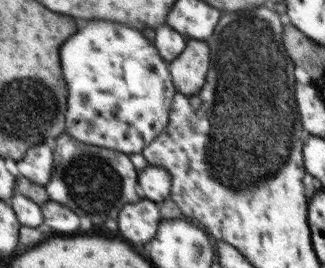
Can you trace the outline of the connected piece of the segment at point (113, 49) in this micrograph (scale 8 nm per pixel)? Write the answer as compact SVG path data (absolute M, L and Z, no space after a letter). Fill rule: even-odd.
M112 21L86 23L74 37L70 37L70 41L66 41L66 45L62 45L62 73L66 73L69 89L65 133L76 141L122 153L142 153L168 125L177 90L168 63L160 57L158 49L136 29Z

